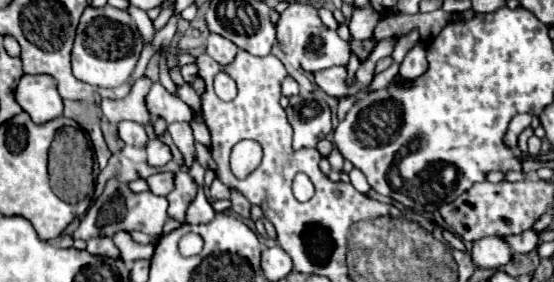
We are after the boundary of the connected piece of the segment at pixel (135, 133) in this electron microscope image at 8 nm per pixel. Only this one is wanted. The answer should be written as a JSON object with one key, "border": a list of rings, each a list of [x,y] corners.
{"border":[[[124,120],[124,122],[118,124],[118,132],[120,132],[120,138],[126,144],[136,146],[136,148],[144,148],[146,146],[148,136],[146,136],[146,130],[144,130],[142,124],[138,124],[138,122],[126,122]]]}

